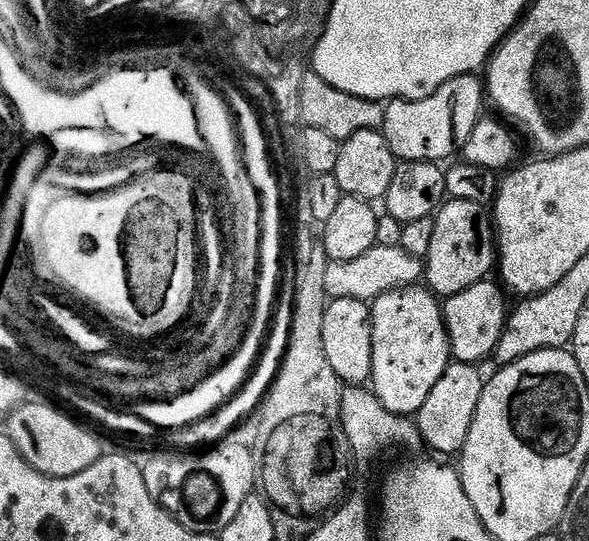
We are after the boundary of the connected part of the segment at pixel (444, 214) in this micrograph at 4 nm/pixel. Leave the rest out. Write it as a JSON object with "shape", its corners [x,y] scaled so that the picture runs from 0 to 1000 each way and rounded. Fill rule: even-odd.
{"shape":[[[762,366],[737,403],[737,440],[723,481],[725,529],[742,547],[759,549],[784,542],[784,534],[798,534],[806,523],[823,521],[846,486],[846,442],[830,392],[805,379],[805,372]]]}

